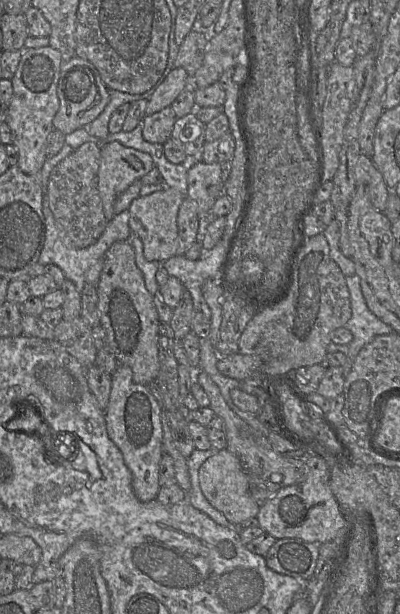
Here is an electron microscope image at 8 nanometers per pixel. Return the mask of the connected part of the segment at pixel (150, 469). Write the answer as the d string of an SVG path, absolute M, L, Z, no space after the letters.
M119 365L111 375L111 392L104 411L106 431L119 449L131 475L131 486L136 498L143 503L154 501L160 489L159 463L163 454L161 408L150 386L133 381L128 366Z

